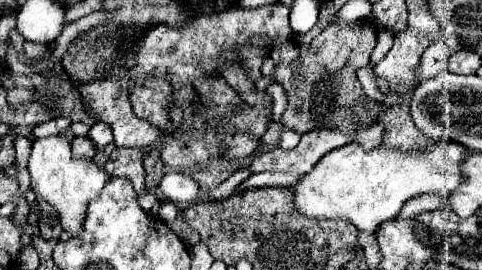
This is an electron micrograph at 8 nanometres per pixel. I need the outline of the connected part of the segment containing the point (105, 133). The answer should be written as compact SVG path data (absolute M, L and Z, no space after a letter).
M95 122L87 134L91 138L91 142L95 144L97 150L103 150L111 140L113 140L113 134L111 134L111 128L105 124L105 122Z

